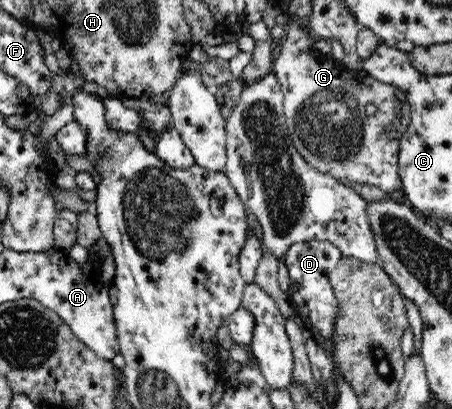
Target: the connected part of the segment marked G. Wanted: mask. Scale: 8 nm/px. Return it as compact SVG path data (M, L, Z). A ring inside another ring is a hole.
M291 18L290 22L288 22L285 37L288 38L288 40L284 42L280 56L273 61L273 75L278 79L282 89L287 127L288 131L290 131L290 137L292 137L294 147L296 147L296 149L300 151L300 154L302 154L302 157L308 161L308 165L316 168L323 174L330 174L332 177L338 179L340 183L344 183L344 185L351 186L353 182L366 183L372 186L378 186L387 193L401 188L401 182L398 176L399 142L404 134L404 130L407 129L410 118L410 105L406 98L406 93L399 88L374 80L363 70L351 72L342 62L336 60L331 55L325 56L321 54L316 47L314 47L315 43L311 34L308 34L303 24L296 18ZM368 104L374 104L374 108L376 108L374 114L370 114L369 116L366 114L366 106L368 106Z

